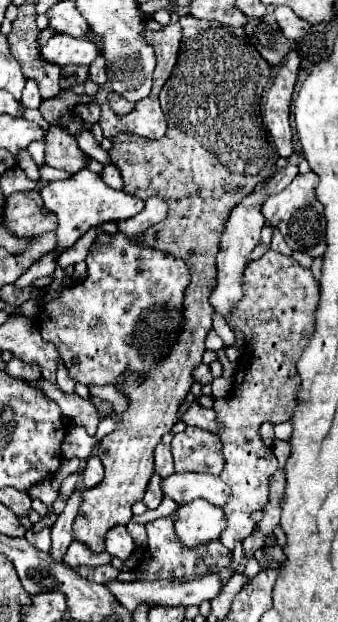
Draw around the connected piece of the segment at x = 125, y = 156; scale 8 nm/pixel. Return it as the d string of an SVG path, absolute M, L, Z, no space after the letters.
M182 16L178 22L184 32L180 42L180 56L178 56L176 68L172 70L172 76L166 80L160 92L160 102L168 118L166 134L160 140L148 140L134 134L114 136L108 156L110 156L110 162L122 174L124 192L138 198L160 196L168 204L168 216L156 226L150 226L146 230L146 244L160 252L168 252L176 258L182 258L190 268L192 282L186 288L186 296L184 296L184 326L182 326L178 342L172 346L168 356L160 364L152 366L146 380L140 380L140 376L128 372L122 378L122 382L116 386L120 392L124 392L130 398L130 408L124 414L120 414L122 426L98 442L96 456L100 456L106 468L106 474L104 474L104 480L96 488L84 490L82 506L74 520L74 540L84 542L86 546L90 546L92 552L104 550L106 530L110 530L116 524L130 522L132 504L136 500L142 500L146 492L148 480L154 472L154 460L152 460L154 448L160 442L162 434L170 432L170 428L176 424L178 406L184 402L186 394L190 392L190 386L194 382L192 372L202 362L204 340L208 330L212 328L214 310L208 302L208 296L216 288L216 256L220 252L222 228L232 208L244 196L254 192L254 188L260 182L264 182L268 176L276 172L276 160L278 160L276 148L260 120L260 98L262 98L264 86L268 84L272 76L272 66L268 66L268 62L248 42L242 28L212 24L192 16Z

